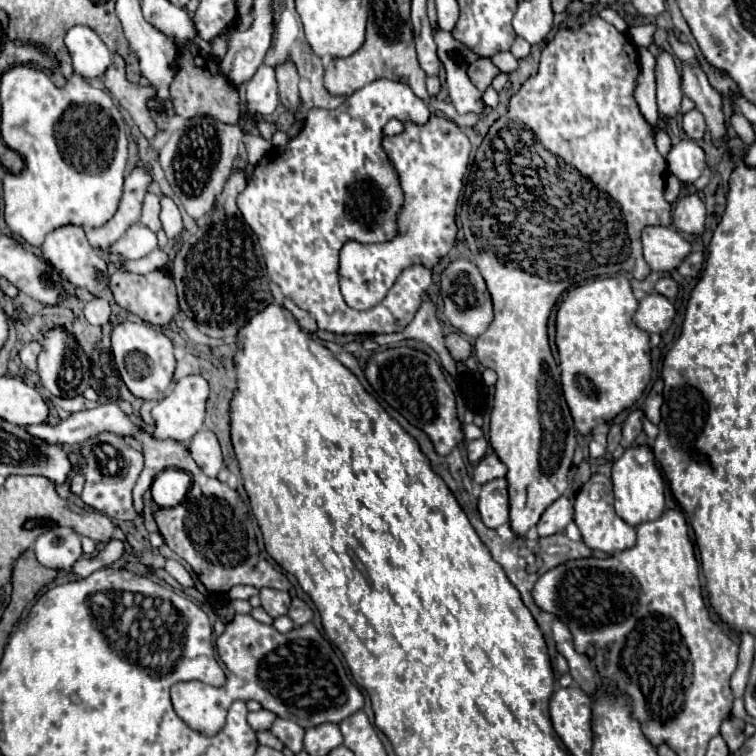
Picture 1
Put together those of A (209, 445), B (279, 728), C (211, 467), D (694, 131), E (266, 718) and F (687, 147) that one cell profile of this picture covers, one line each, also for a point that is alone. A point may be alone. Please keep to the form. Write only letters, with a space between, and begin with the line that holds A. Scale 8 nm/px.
A C
B
D
E
F

